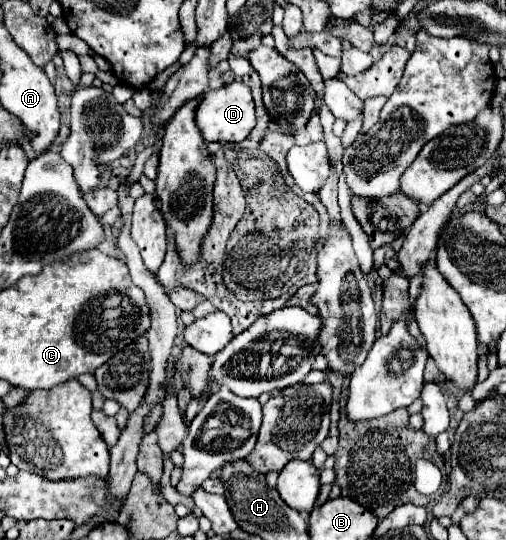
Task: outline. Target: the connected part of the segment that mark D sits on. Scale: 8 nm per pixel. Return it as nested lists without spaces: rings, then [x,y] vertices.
[[[230,83],[224,85],[216,91],[206,91],[200,97],[200,103],[196,107],[196,125],[202,133],[202,139],[206,143],[210,141],[218,141],[218,143],[228,143],[228,141],[242,141],[250,129],[256,123],[256,115],[254,115],[254,101],[250,95],[250,89],[244,83]]]

